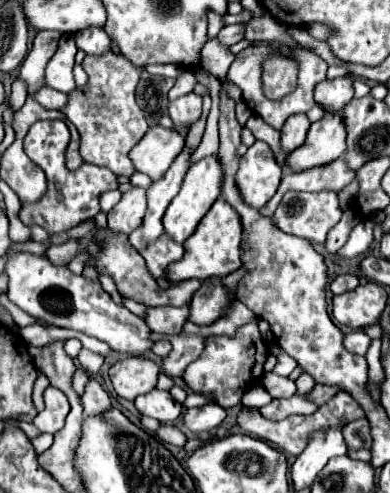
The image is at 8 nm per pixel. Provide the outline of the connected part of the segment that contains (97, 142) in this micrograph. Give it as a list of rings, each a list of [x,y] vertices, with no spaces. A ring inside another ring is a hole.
[[[121,53],[85,57],[83,69],[89,75],[89,83],[69,93],[69,103],[61,111],[77,127],[81,135],[81,155],[87,163],[107,167],[115,175],[131,177],[135,165],[129,159],[129,151],[149,129],[143,111],[135,103],[135,87],[141,71]]]

